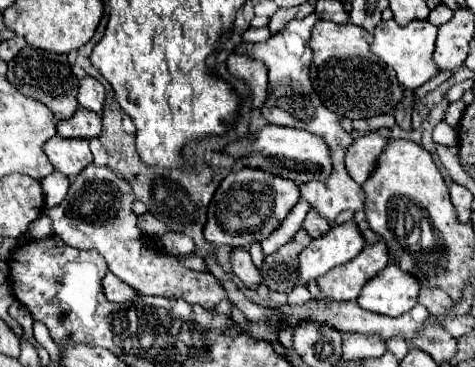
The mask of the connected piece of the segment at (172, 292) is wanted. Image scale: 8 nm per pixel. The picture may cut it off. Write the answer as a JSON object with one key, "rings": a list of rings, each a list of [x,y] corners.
{"rings":[[[90,163],[78,177],[72,179],[66,199],[44,211],[50,217],[54,233],[70,247],[96,249],[108,263],[108,269],[132,285],[140,295],[162,295],[182,297],[184,301],[214,309],[218,301],[226,297],[226,291],[210,273],[198,273],[182,267],[174,255],[156,253],[142,241],[140,229],[136,227],[136,215],[132,213],[134,191],[120,175],[114,175],[108,167]]]}

